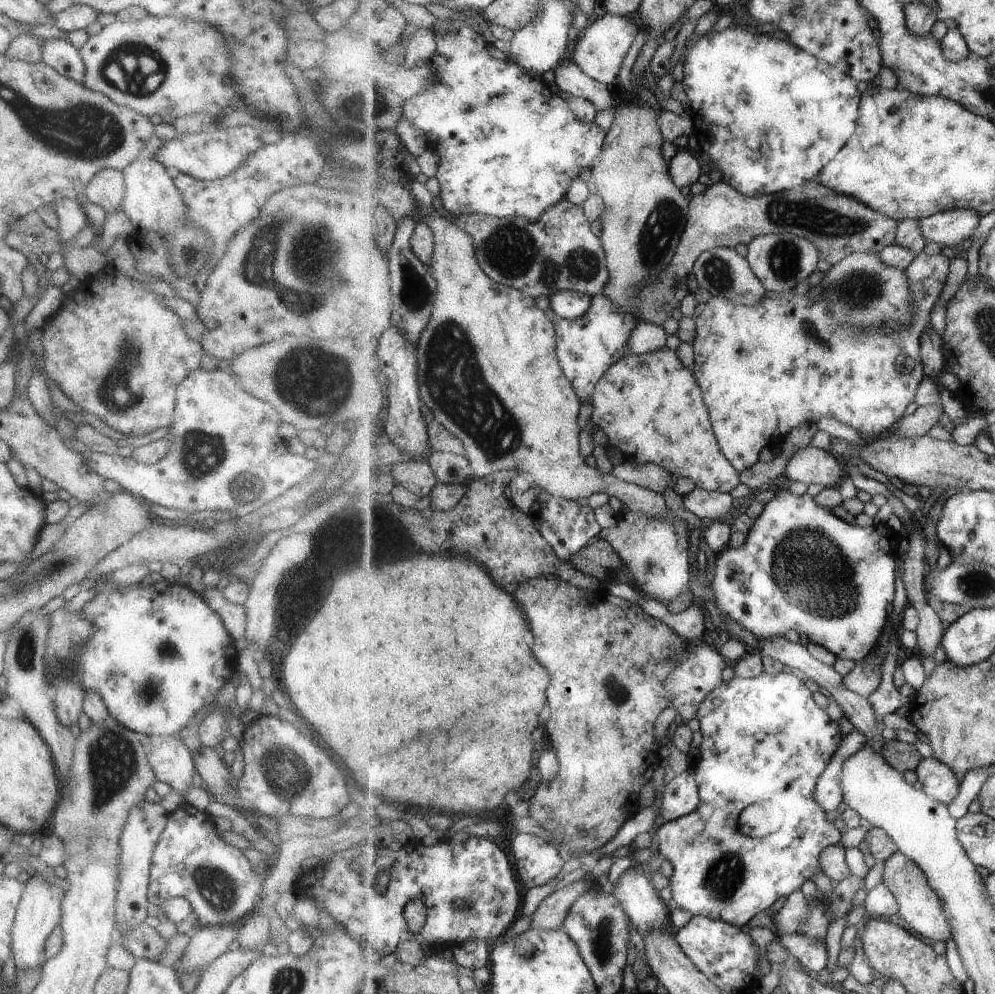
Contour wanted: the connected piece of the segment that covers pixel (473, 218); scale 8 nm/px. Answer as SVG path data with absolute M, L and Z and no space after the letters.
M565 199L537 220L463 213L455 217L455 222L475 239L477 260L488 277L518 288L535 300L541 295L550 298L555 291L579 291L594 297L603 294L609 282L604 244L593 234L584 207L573 206Z

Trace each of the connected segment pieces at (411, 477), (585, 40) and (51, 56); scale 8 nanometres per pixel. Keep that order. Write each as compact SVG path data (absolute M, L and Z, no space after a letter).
M406 460L396 462L387 472L392 476L392 484L407 488L418 498L429 496L438 482L435 471L427 460Z
M606 13L592 25L584 28L574 41L570 59L575 61L591 78L611 86L617 80L623 60L633 44L637 32L642 28L637 15L621 16Z
M51 37L42 40L41 63L49 66L57 74L81 84L83 80L83 64L79 58L79 52L71 46L70 42L64 39Z

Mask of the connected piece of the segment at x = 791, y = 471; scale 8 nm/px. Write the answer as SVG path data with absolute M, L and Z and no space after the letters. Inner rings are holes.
M809 445L804 449L796 450L784 462L787 476L791 482L801 481L805 484L822 484L826 488L836 488L837 480L841 481L845 470L843 465L829 452Z

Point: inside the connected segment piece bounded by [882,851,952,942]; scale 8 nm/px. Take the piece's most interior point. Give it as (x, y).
(922, 909)

